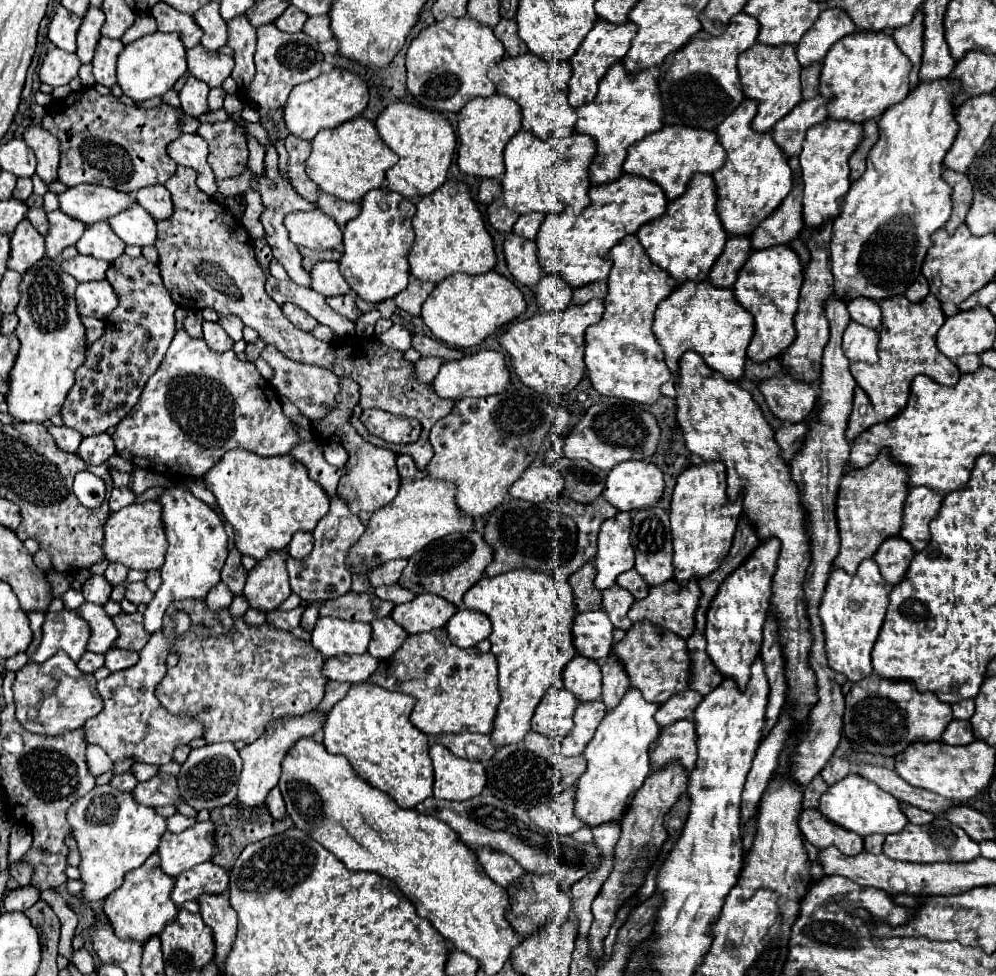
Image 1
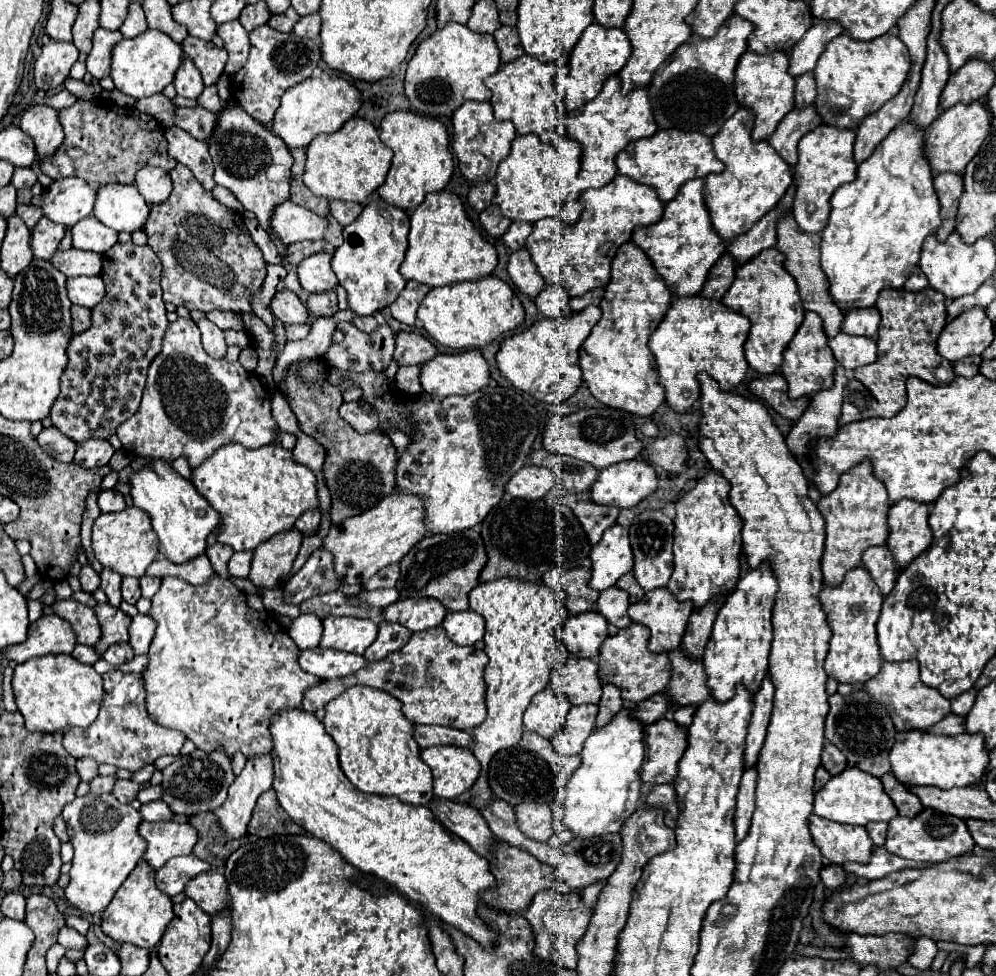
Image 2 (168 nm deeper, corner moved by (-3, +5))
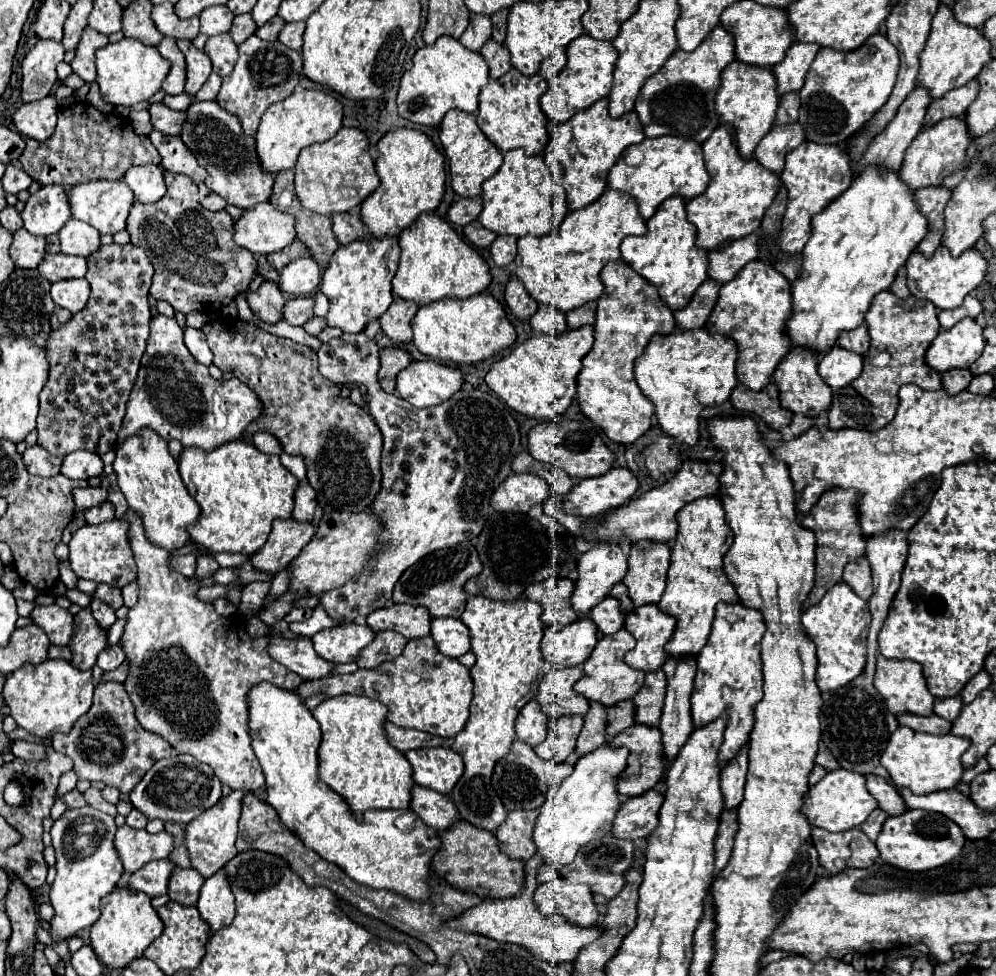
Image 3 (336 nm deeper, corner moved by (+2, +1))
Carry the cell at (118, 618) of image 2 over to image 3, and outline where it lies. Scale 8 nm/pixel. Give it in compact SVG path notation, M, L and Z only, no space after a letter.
M82 608L76 616L76 636L70 642L70 650L74 654L72 664L80 670L90 670L96 664L98 652L108 646L108 630L102 628L90 608Z

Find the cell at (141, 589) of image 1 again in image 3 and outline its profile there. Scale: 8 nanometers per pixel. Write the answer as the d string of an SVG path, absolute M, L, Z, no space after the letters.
M98 584L94 596L98 596L98 598L104 600L104 602L108 602L108 606L112 606L114 610L118 610L118 608L124 604L124 600L122 600L122 590L116 588L116 586L110 586L110 584Z

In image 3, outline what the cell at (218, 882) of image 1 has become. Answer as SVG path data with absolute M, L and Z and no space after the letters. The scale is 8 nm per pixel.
M168 858L158 860L158 862L150 862L150 864L142 866L142 870L138 870L138 874L130 876L128 886L148 894L150 898L164 896L168 892L170 874L174 874L174 870L176 870L176 864L170 862Z

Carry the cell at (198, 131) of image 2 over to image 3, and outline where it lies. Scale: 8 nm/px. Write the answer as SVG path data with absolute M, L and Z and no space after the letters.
M152 104L150 106L150 116L152 116L152 126L154 130L160 130L170 136L180 136L182 126L186 122L186 114L180 110L172 110L164 104Z

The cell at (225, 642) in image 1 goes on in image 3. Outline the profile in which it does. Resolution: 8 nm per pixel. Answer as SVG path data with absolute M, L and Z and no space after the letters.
M130 510L124 518L132 522L130 546L136 558L140 584L138 604L130 608L126 616L126 628L120 640L126 656L130 658L130 670L124 686L136 706L136 718L142 728L162 736L176 752L190 754L196 760L208 764L222 784L228 784L232 790L256 792L258 788L262 788L264 778L258 766L258 758L252 750L252 736L248 728L248 694L260 682L272 682L282 690L296 690L304 680L300 680L298 674L286 670L286 666L278 664L270 656L268 636L254 638L248 634L244 616L220 616L212 602L202 602L198 598L198 578L186 578L178 572L168 570L170 554L146 542L142 522L138 522L138 518L130 514Z

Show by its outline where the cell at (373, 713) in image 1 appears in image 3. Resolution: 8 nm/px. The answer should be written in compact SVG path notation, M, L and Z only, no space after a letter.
M346 694L326 698L312 714L322 728L322 744L318 750L320 778L350 804L358 818L370 808L410 808L414 788L412 766L386 738L384 724L388 708L382 702Z

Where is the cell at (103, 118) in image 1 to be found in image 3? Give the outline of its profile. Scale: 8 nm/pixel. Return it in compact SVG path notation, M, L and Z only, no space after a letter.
M74 102L60 108L54 136L50 136L46 142L34 142L32 138L24 140L26 150L18 160L24 170L42 186L62 184L72 188L88 180L120 180L132 166L162 164L158 150L150 146L150 138L136 134L128 118L104 114L88 102Z

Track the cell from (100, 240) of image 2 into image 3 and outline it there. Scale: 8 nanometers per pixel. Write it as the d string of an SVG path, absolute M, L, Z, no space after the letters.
M70 220L58 232L64 254L90 256L100 248L100 232L82 220Z

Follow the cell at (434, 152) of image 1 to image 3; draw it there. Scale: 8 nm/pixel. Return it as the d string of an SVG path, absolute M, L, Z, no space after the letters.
M394 128L386 132L378 140L376 148L376 172L382 182L362 202L362 220L372 236L398 236L422 212L432 212L438 208L446 182L444 156L424 132L412 128Z

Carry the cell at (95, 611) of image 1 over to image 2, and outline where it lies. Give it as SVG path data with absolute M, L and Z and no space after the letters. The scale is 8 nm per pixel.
M71 598L55 600L53 614L57 614L59 618L63 618L71 624L71 628L75 630L75 636L77 636L77 644L87 644L87 646L97 644L101 626L99 626L99 620L97 620L93 608L79 604Z

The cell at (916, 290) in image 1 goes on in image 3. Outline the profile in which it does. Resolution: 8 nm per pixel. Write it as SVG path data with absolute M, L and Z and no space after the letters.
M902 266L902 270L898 270L898 276L896 276L894 286L890 290L900 298L908 298L910 296L910 290L908 290L908 284L906 284L906 268L904 266Z

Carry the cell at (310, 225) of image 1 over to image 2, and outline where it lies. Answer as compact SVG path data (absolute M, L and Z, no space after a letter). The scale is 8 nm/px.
M283 202L273 210L269 228L281 242L293 244L297 240L321 240L327 224L327 218L319 218L293 202Z

